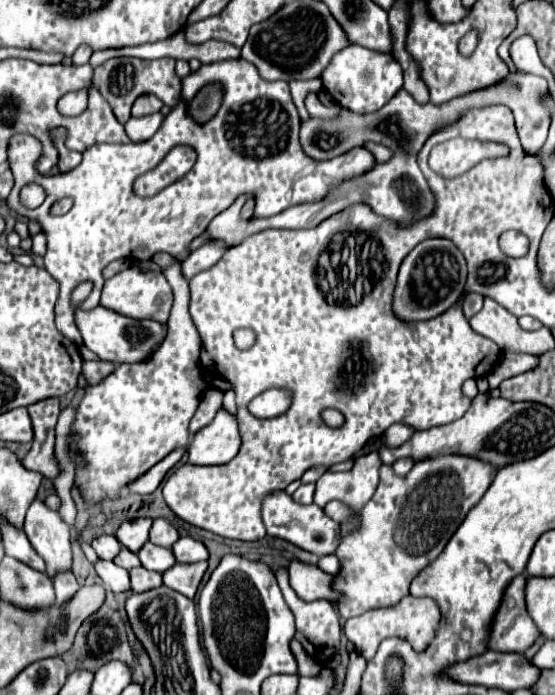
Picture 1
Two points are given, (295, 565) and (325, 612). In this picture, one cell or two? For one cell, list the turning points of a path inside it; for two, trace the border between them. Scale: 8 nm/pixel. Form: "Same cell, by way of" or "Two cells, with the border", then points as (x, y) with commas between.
Two cells, with the border (288, 567), (290, 586), (302, 600), (313, 602), (314, 600), (326, 599), (332, 601), (335, 605)

